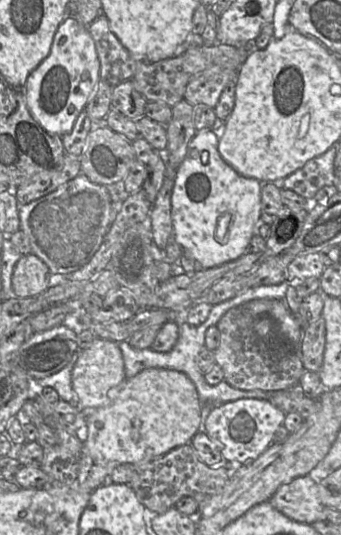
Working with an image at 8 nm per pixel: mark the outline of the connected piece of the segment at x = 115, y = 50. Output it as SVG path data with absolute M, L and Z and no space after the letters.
M98 17L89 25L88 30L95 42L101 78L113 88L131 81L136 72L137 61L111 31L107 18Z

